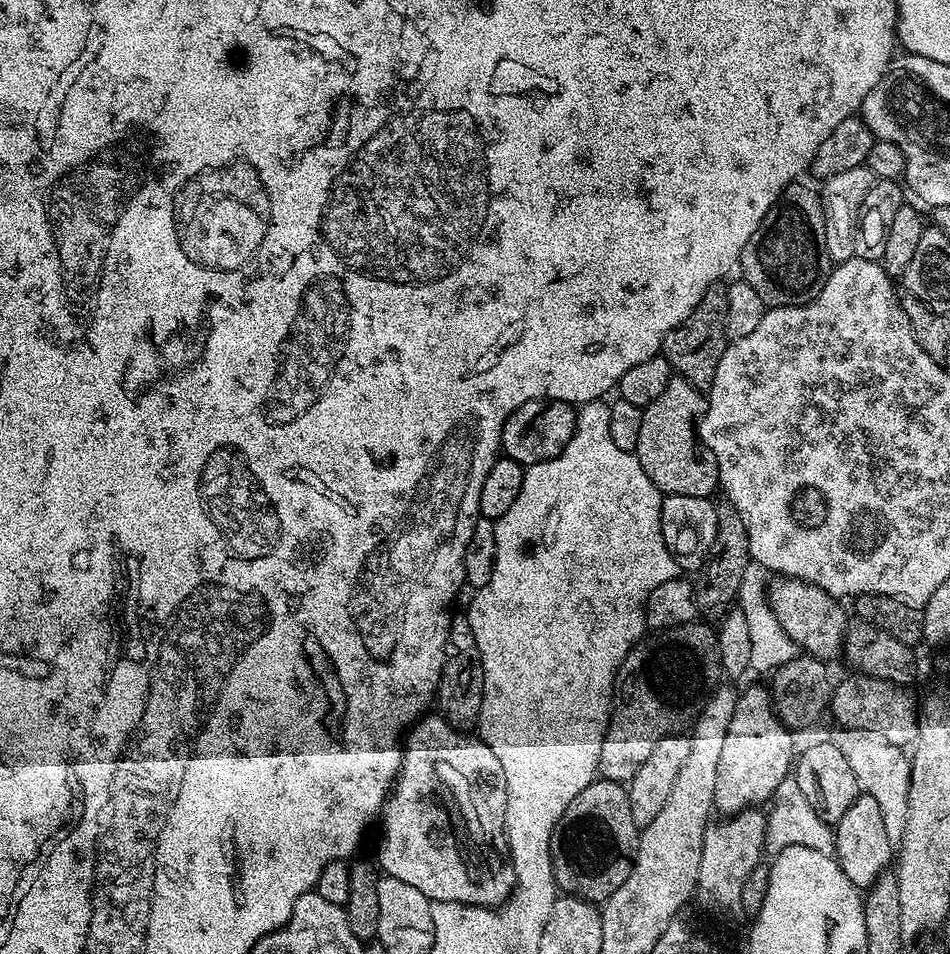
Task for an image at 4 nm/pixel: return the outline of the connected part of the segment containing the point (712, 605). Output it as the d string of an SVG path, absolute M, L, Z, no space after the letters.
M727 502L716 504L716 533L714 542L708 547L706 555L699 561L700 569L694 575L692 593L696 599L699 615L705 621L716 622L721 619L730 605L740 595L742 574L750 562L748 547L750 538L746 534L746 522L734 505Z

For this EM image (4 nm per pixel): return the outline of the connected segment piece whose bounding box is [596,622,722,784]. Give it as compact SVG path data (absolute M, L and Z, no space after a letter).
M693 622L691 624L676 624L672 628L661 628L653 631L651 634L645 635L636 641L636 645L626 654L626 658L620 663L620 669L616 672L616 683L612 689L612 707L608 717L608 729L602 742L602 754L598 754L597 773L603 779L613 780L619 784L632 780L634 774L638 774L638 766L642 766L642 762L646 762L646 758L650 758L650 753L654 750L654 746L658 746L658 742L662 738L674 736L691 729L692 723L695 722L697 714L702 710L705 700L716 691L718 687L716 679L722 676L719 654L716 648L716 632L711 623Z

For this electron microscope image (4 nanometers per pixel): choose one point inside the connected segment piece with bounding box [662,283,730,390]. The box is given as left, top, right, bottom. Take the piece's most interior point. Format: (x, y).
(693, 349)

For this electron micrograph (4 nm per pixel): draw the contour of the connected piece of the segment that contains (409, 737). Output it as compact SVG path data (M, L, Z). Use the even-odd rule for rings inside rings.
M439 714L421 716L411 728L407 729L403 737L400 768L396 772L396 777L392 781L392 787L378 817L380 845L376 848L377 858L375 859L378 861L379 871L383 875L398 878L398 882L406 882L414 886L414 890L422 890L422 894L426 894L426 898L430 901L439 901L442 904L473 904L479 908L496 908L505 903L512 895L512 889L516 887L516 875L508 855L508 840L504 837L507 797L506 774L502 774L502 765L499 764L498 757L494 755L494 750L490 750L490 746L486 746L483 740L467 731L451 728L444 721L444 717Z

